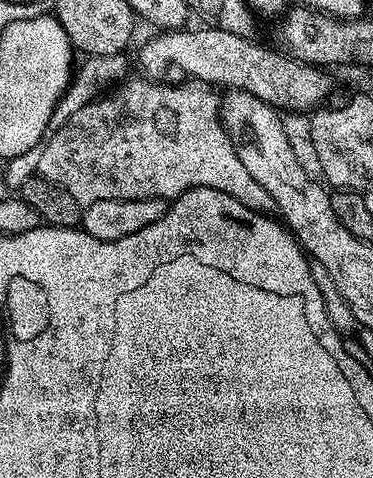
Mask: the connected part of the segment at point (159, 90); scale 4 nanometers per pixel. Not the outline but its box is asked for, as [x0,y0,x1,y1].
[38,77,275,211]

